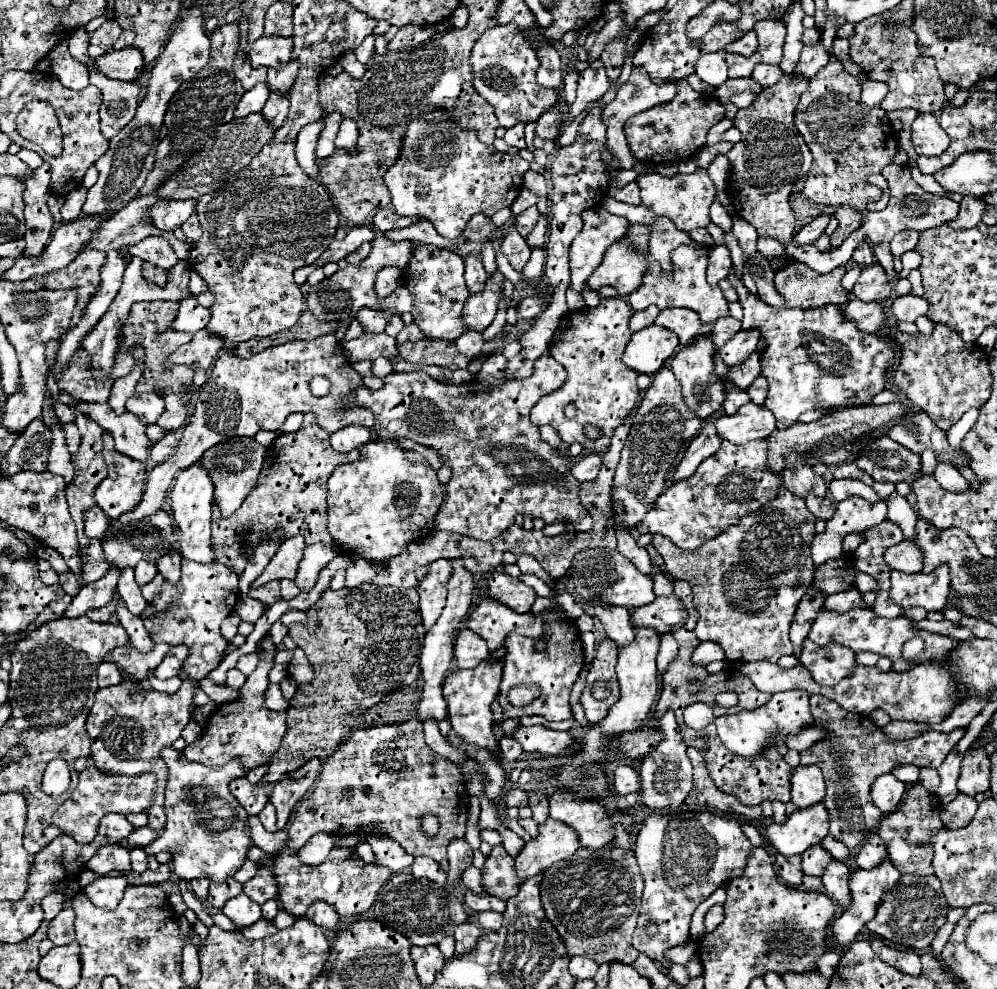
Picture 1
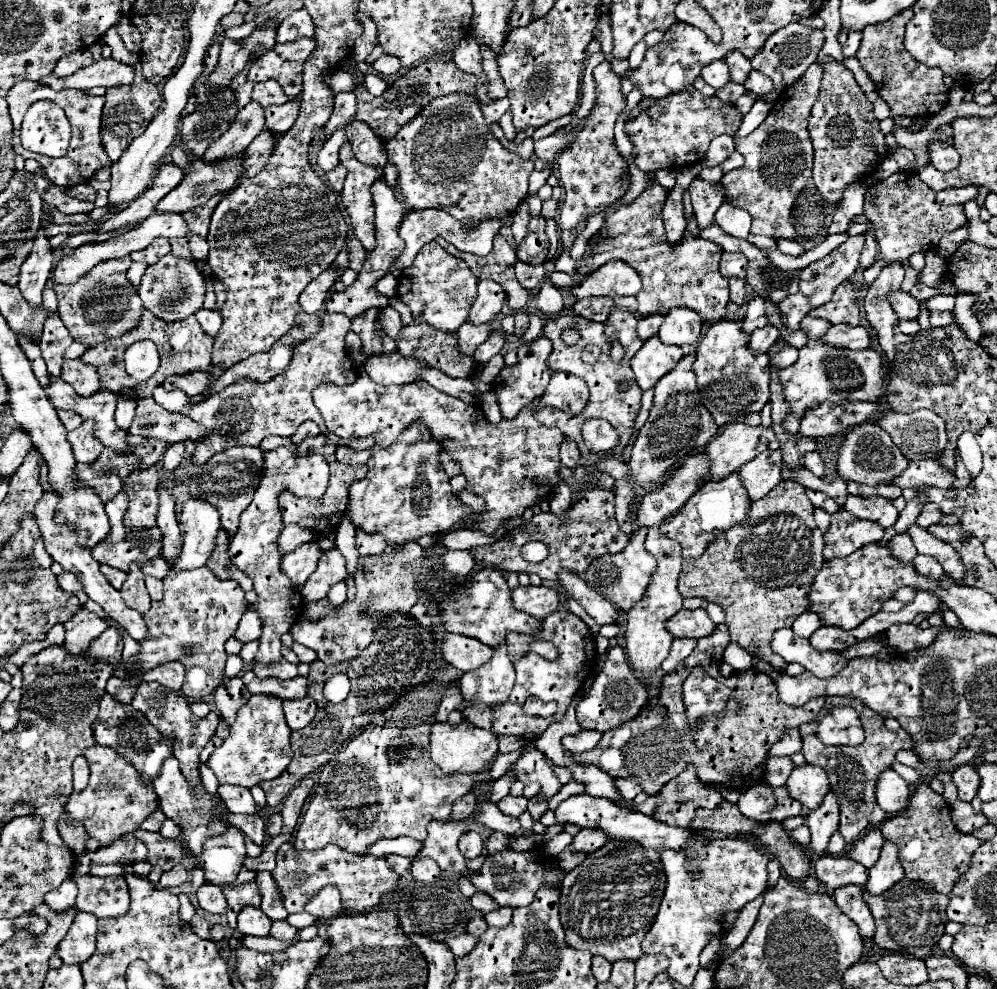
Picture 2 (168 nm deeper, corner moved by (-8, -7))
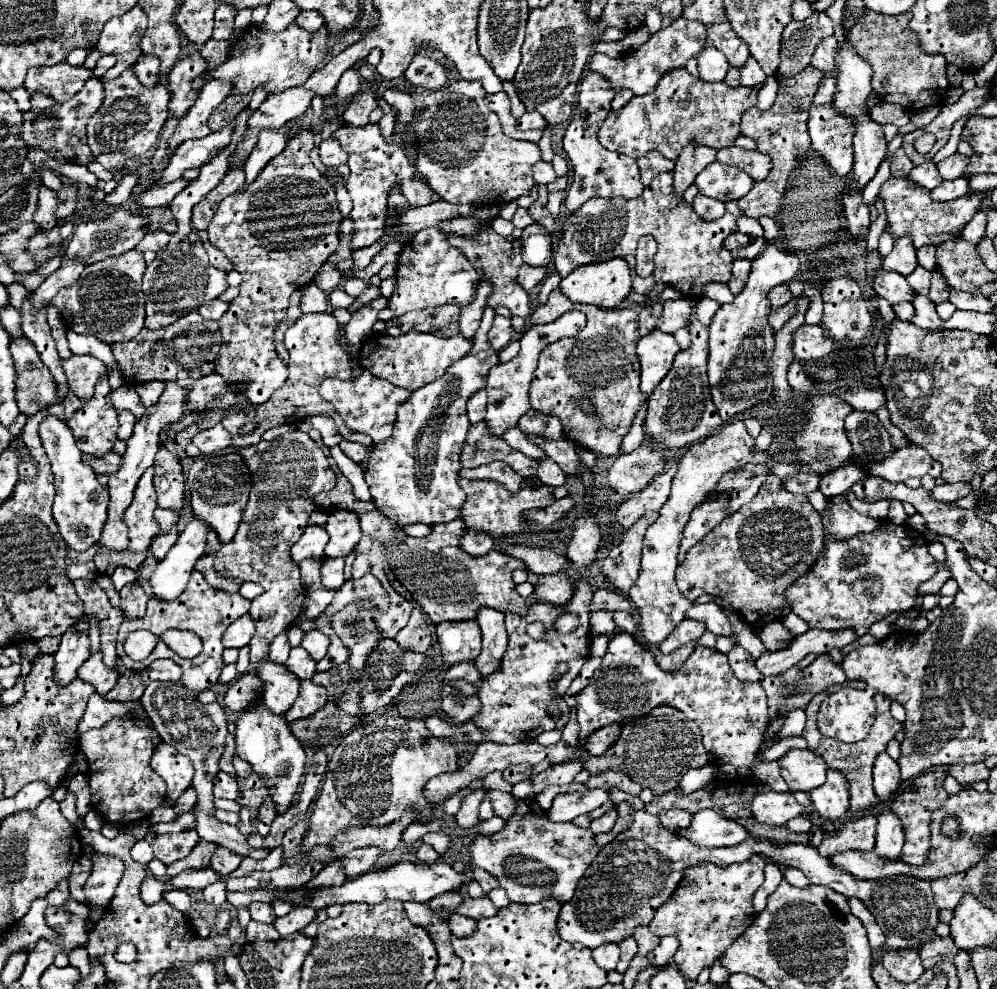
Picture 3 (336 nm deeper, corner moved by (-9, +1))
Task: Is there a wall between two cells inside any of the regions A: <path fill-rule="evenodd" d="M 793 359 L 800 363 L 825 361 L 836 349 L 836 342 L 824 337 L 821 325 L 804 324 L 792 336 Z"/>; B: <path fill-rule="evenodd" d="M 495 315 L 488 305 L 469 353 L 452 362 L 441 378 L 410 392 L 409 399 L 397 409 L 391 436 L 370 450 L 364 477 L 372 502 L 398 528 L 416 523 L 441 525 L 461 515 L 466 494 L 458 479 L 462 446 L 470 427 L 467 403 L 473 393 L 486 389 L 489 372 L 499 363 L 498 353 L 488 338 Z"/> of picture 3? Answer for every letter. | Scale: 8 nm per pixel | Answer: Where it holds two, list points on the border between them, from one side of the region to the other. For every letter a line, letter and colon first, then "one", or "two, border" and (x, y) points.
A: one
B: one

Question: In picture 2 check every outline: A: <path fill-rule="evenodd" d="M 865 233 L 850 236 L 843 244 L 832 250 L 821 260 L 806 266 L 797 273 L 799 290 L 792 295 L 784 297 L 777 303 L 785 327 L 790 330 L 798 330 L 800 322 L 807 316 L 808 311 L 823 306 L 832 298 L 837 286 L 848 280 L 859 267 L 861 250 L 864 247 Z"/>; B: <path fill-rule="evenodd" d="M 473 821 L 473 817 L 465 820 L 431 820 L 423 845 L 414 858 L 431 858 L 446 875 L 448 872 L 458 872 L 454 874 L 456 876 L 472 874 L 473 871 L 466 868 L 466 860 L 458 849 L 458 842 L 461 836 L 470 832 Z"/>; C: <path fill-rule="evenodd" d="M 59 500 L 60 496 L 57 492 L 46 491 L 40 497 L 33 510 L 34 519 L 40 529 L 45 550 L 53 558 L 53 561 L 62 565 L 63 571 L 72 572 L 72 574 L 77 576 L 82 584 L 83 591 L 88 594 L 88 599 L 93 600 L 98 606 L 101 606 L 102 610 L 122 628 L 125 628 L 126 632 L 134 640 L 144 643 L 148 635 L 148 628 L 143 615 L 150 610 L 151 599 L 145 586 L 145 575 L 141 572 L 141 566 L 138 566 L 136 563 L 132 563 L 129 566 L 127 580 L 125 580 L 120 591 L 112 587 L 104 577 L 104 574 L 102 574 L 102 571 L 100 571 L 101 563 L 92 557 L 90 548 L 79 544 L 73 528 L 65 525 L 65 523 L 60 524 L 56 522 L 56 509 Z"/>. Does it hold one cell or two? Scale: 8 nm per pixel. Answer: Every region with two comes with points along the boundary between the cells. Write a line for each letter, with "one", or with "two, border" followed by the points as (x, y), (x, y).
A: one
B: one
C: two, border (119, 591), (123, 600), (142, 615)

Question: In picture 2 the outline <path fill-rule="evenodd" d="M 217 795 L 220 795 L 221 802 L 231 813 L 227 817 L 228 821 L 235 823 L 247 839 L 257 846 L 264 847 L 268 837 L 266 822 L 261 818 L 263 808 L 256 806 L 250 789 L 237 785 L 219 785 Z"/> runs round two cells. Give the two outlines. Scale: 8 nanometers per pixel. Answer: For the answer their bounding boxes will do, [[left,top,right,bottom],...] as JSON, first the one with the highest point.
[[217,785,263,816],[227,813,267,847]]

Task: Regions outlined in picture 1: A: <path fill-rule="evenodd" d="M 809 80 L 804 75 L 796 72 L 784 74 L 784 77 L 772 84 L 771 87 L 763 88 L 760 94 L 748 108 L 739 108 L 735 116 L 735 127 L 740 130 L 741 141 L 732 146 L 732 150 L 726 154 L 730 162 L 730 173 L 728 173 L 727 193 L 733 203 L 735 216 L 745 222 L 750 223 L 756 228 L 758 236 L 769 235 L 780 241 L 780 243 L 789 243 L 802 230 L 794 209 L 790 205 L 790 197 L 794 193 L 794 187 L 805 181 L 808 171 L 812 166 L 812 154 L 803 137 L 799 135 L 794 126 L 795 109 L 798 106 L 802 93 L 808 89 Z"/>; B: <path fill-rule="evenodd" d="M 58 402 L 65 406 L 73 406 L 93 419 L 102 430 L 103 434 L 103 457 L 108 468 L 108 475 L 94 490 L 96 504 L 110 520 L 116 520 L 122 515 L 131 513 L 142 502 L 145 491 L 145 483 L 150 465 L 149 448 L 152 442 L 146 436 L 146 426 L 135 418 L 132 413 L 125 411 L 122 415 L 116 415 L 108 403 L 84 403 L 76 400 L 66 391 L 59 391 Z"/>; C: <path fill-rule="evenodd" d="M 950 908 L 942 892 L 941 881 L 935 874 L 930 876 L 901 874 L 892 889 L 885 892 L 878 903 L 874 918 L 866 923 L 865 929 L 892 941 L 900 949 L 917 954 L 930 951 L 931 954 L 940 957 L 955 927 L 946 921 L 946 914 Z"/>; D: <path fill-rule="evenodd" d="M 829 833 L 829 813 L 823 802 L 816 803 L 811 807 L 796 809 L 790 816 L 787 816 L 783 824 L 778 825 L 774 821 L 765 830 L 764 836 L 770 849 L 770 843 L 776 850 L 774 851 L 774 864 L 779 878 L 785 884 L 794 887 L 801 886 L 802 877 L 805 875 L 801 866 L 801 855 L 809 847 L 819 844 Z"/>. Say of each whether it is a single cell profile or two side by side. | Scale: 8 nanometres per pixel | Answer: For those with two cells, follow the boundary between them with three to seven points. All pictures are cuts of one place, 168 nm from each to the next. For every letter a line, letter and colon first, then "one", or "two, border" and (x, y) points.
A: one
B: two, border (104, 433), (110, 435), (117, 450), (147, 465)
C: two, border (946, 921), (929, 942), (930, 950)
D: two, border (774, 853), (781, 853), (785, 856), (800, 856)

